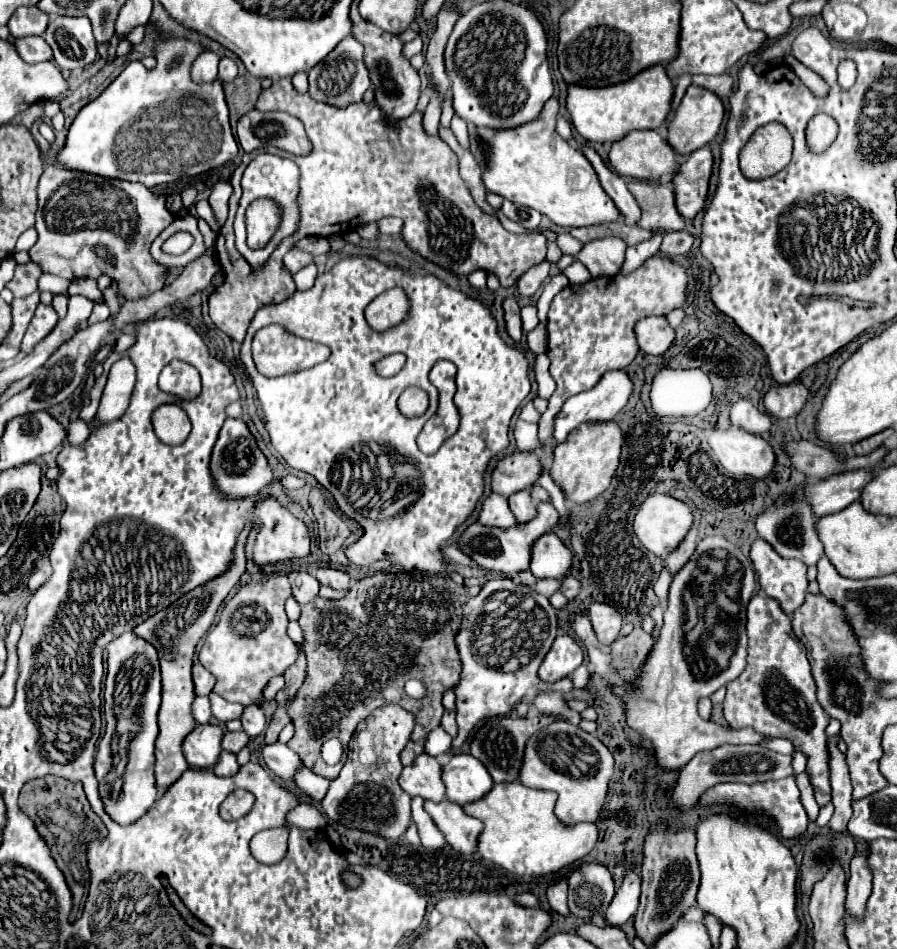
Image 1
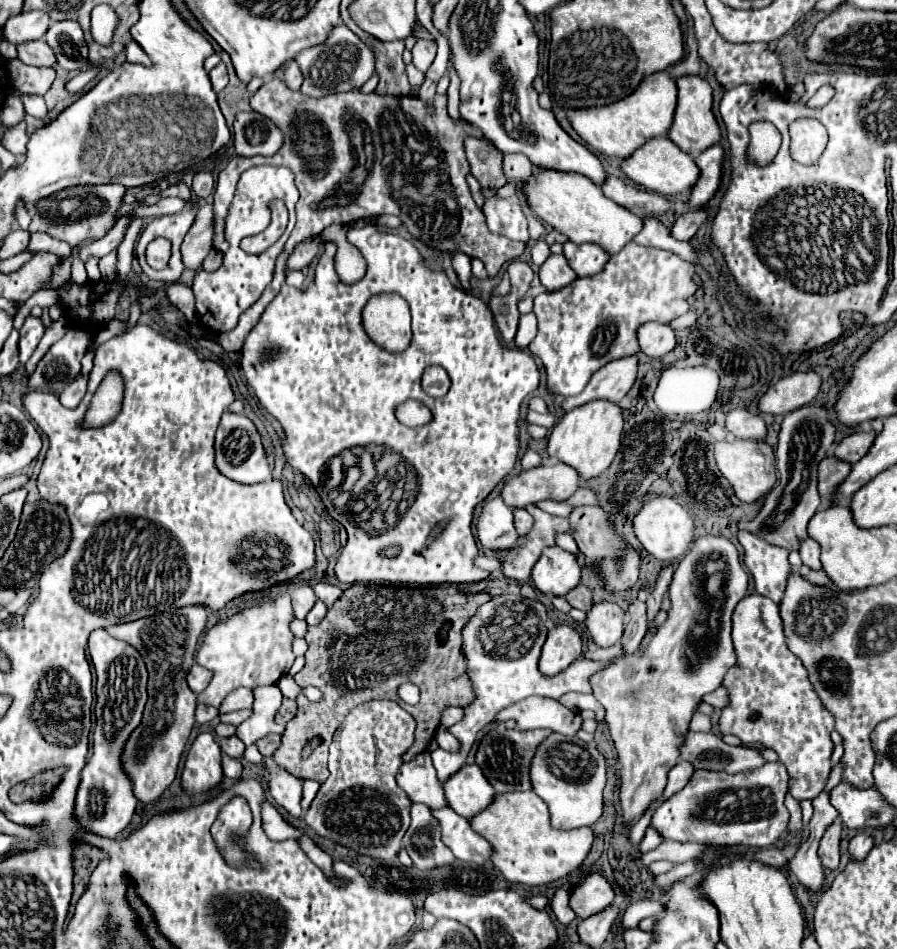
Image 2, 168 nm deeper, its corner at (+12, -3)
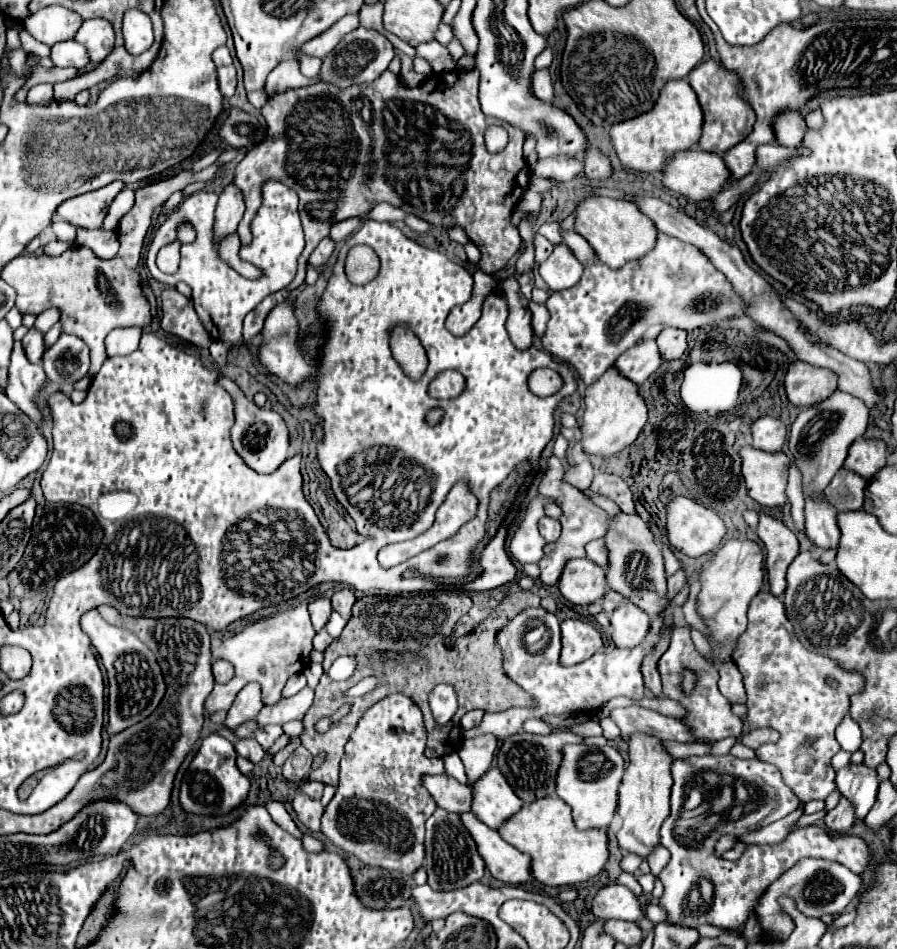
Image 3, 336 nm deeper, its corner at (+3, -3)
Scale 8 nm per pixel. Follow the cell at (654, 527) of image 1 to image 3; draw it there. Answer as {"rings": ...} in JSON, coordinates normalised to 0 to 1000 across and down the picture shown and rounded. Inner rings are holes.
{"rings":[[[755,523],[744,531],[744,561],[746,561],[746,573],[750,577],[759,580],[761,584],[766,584],[770,588],[779,588],[784,584],[797,582],[802,577],[806,565],[810,563],[810,554],[799,540],[786,535],[775,525]]]}

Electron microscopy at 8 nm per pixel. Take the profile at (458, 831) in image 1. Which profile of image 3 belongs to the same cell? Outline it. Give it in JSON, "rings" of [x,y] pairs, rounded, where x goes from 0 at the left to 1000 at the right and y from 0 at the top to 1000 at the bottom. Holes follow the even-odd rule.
{"rings":[[[527,856],[514,858],[514,864],[532,887],[532,896],[536,898],[543,917],[550,921],[550,925],[576,934],[592,927],[592,906],[588,900],[563,887],[554,875],[545,872],[543,868],[536,868],[536,864],[527,860]]]}

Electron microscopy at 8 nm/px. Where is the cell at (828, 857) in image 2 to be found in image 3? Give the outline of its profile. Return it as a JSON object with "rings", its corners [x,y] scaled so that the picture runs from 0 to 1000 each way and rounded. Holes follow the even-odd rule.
{"rings":[[[938,839],[935,847],[922,856],[920,860],[920,868],[926,877],[935,877],[935,879],[944,879],[949,875],[953,866],[953,860],[951,860],[951,847],[946,847],[946,843],[942,843],[942,839]]]}

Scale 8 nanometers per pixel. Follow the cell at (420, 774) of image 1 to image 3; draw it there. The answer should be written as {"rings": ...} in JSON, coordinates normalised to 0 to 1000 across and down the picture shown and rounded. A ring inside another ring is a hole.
{"rings":[[[498,816],[474,818],[472,826],[478,832],[478,837],[487,843],[487,849],[492,849],[501,856],[512,856],[512,858],[525,854],[527,835],[525,835],[523,826],[514,826]]]}

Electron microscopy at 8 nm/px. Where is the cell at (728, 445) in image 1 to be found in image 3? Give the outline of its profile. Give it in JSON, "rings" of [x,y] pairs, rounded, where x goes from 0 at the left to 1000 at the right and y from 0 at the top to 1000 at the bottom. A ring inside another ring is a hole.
{"rings":[[[837,470],[826,472],[828,483],[828,502],[833,518],[848,533],[868,535],[877,531],[877,502],[882,483],[875,476],[857,478]]]}

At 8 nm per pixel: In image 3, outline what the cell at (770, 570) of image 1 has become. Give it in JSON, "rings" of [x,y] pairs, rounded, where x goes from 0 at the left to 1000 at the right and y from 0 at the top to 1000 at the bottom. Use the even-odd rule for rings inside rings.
{"rings":[[[853,540],[846,542],[844,565],[853,573],[853,582],[855,582],[853,596],[857,603],[860,624],[871,630],[875,624],[875,601],[891,582],[891,569],[886,561],[880,558],[871,548]]]}

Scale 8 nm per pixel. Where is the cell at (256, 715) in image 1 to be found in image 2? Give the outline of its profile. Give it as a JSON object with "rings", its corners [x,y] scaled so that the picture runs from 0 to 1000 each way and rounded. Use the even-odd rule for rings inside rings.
{"rings":[[[308,721],[294,723],[294,725],[283,725],[283,742],[281,742],[281,754],[265,763],[263,776],[274,784],[283,784],[285,780],[294,778],[297,773],[308,769],[305,763],[305,752],[308,746],[312,746],[314,740],[314,729]]]}

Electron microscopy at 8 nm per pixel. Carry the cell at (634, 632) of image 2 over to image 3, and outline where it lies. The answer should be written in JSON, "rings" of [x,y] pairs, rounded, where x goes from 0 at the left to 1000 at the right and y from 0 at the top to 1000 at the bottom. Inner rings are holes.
{"rings":[[[757,599],[750,607],[746,607],[746,609],[744,609],[746,628],[748,628],[748,630],[753,630],[753,628],[759,624],[759,620],[764,617],[764,613],[766,613],[766,601],[764,601],[764,599]]]}

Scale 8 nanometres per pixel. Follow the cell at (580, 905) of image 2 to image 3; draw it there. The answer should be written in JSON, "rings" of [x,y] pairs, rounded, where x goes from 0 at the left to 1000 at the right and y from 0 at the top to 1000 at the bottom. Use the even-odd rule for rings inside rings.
{"rings":[[[679,932],[670,936],[661,948],[659,961],[666,967],[686,967],[686,969],[699,969],[710,972],[717,965],[712,946],[699,936],[690,932]]]}

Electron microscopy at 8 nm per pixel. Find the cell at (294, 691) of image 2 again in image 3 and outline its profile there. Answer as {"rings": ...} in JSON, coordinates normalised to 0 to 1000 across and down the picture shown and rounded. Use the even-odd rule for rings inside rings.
{"rings":[[[340,723],[336,729],[331,729],[324,736],[315,736],[304,744],[293,744],[287,754],[287,761],[291,765],[298,765],[298,763],[315,765],[318,761],[324,761],[324,759],[338,759],[347,740],[349,740],[349,727]]]}

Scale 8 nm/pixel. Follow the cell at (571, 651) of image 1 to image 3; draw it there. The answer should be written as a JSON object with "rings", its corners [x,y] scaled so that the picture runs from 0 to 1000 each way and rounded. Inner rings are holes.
{"rings":[[[630,653],[625,655],[625,668],[628,668],[628,685],[625,685],[628,702],[645,700],[672,683],[670,668],[657,655]]]}

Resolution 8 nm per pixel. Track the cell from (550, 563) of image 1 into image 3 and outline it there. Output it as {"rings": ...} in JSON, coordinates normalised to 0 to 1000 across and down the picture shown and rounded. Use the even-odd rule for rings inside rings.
{"rings":[[[657,588],[632,592],[628,607],[623,611],[625,626],[645,639],[657,639],[670,632],[677,624],[674,601],[659,592]]]}

